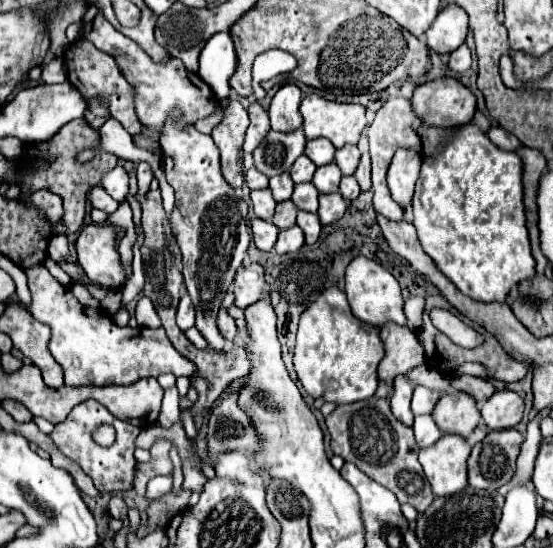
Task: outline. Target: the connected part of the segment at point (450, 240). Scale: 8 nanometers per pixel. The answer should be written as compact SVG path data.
M462 125L446 137L432 157L422 163L414 193L414 227L418 239L436 267L468 297L476 301L504 301L514 285L532 279L534 257L530 253L524 203L522 203L522 163L512 151L498 149L476 125Z

